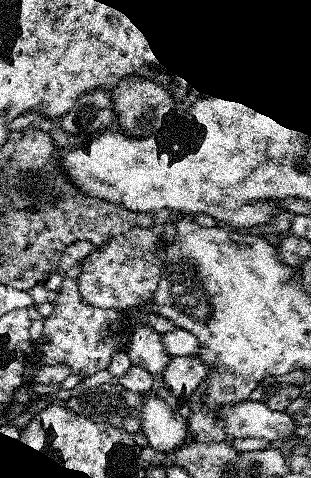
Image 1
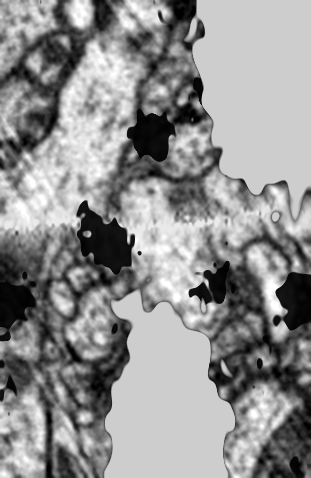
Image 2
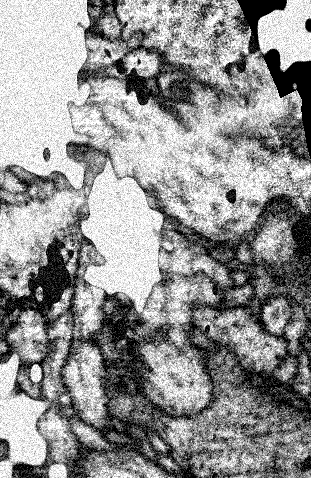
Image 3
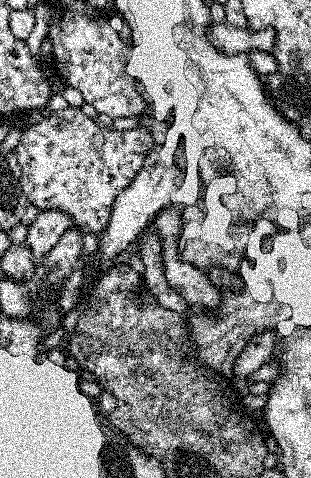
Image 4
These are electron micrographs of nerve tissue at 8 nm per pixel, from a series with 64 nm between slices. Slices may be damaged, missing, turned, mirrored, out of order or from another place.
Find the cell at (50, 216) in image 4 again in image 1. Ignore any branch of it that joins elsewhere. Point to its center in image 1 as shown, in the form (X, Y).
(159, 422)

